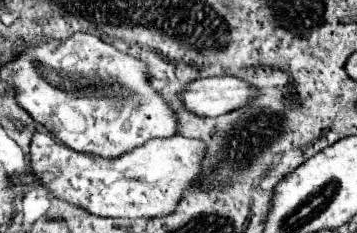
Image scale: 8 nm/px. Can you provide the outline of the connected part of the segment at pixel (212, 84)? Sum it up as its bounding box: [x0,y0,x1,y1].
[180,76,254,116]

